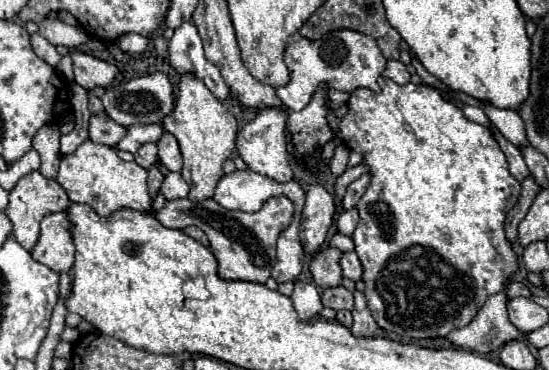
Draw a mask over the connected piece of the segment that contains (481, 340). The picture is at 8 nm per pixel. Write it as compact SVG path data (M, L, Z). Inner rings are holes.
M499 292L487 298L487 304L477 312L475 320L465 328L453 330L447 340L459 348L473 350L479 354L489 354L499 350L511 340L525 338L525 332L517 330L507 316L507 296Z

